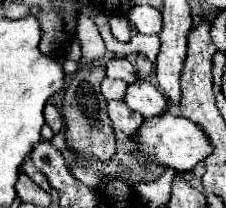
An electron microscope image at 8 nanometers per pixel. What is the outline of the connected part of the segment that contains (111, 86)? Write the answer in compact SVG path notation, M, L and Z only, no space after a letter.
M104 78L104 80L102 80L102 94L104 94L106 100L122 100L126 86L128 86L128 84L122 82L122 80Z

